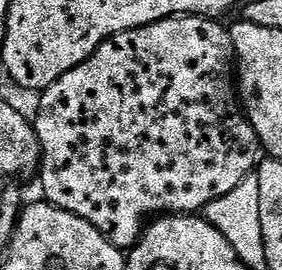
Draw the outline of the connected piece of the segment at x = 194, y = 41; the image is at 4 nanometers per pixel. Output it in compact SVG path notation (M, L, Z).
M178 16L164 18L150 26L125 30L103 42L87 61L71 68L71 72L55 80L55 84L51 84L40 95L41 103L37 106L35 125L41 145L39 179L41 178L41 190L45 193L42 194L44 201L87 220L108 242L118 246L122 252L128 252L141 239L150 220L174 214L196 215L204 211L205 206L211 204L211 200L219 200L219 196L227 196L231 188L239 188L245 177L256 171L263 147L239 101L239 90L235 85L233 35L217 22L220 21L209 16Z

